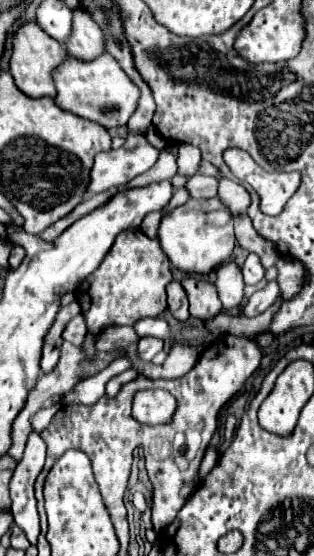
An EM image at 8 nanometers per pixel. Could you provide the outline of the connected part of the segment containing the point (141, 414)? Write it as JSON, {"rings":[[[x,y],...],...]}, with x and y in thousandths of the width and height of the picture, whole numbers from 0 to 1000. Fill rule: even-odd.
{"rings":[[[452,700],[427,710],[420,750],[452,764],[541,761],[561,739],[561,718],[522,700]]]}

